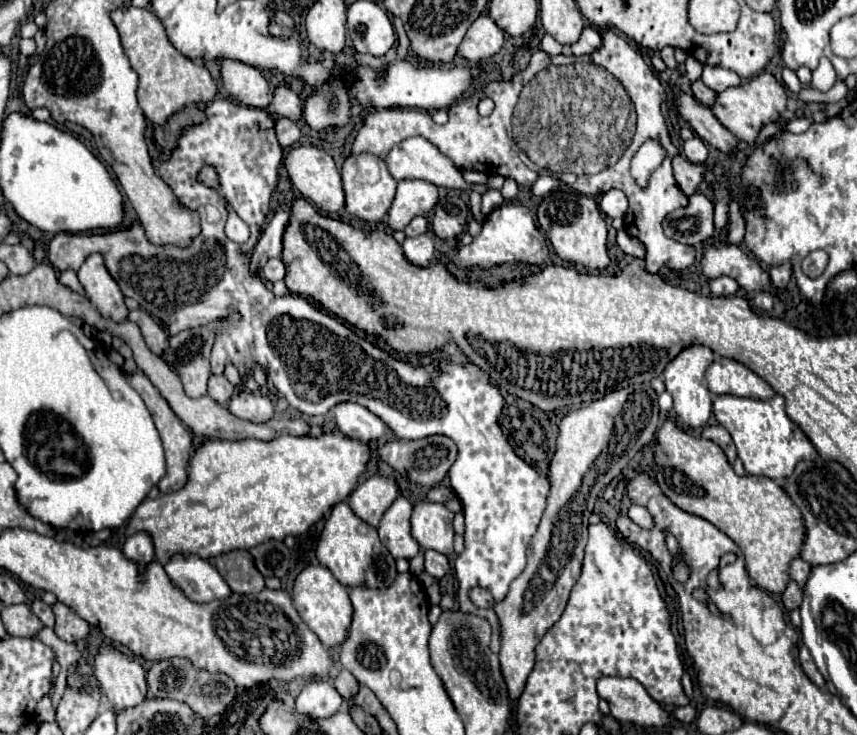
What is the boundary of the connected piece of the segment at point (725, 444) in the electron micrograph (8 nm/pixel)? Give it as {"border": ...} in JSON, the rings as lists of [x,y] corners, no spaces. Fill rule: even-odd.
{"border":[[[721,425],[705,427],[703,433],[701,433],[701,437],[703,437],[703,439],[709,439],[709,441],[713,441],[713,443],[717,443],[717,445],[725,451],[729,463],[731,463],[731,465],[735,463],[735,459],[737,459],[737,451],[735,451],[735,445],[733,445],[733,441],[731,441],[731,435],[727,433],[725,427],[721,427]]]}

